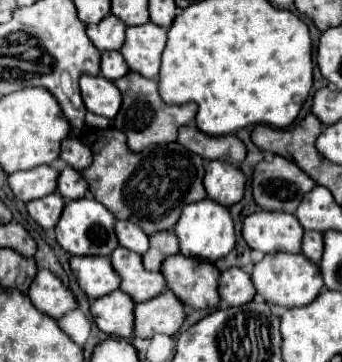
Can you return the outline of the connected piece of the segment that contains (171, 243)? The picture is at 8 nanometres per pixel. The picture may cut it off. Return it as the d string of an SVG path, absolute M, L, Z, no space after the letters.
M174 231L154 233L150 237L150 249L148 253L144 253L144 265L150 271L160 271L162 261L176 253L180 253L180 245L178 245L178 237Z

